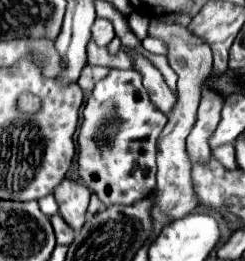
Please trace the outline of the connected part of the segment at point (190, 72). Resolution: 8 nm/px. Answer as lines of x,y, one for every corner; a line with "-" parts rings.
157,17
150,20
147,35
157,37
167,45
167,61
179,77
175,109
171,109
171,117
169,117
169,121
157,141
159,171
157,171
157,187
155,187
157,189
157,207
153,209
153,215
155,215
153,237
155,237
167,223
189,215
197,207
195,195
191,189
191,163
189,163
189,157
185,151
185,139
195,123
195,113
197,113
197,105
199,105
199,97
201,97
201,85
211,73
213,57
211,57
209,45
203,43
199,37
191,37
187,29
181,29
177,25
166,25
160,22

